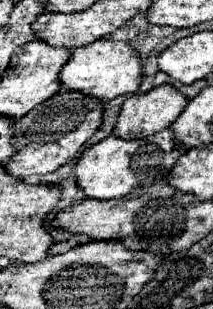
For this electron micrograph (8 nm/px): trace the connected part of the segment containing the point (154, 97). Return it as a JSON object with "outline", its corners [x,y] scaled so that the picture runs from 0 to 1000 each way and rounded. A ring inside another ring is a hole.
{"outline":[[[765,272],[765,278],[728,278],[709,298],[690,304],[643,304],[615,311],[577,330],[568,369],[549,382],[549,408],[540,408],[540,434],[559,447],[681,447],[709,440],[718,427],[746,427],[765,414],[793,414],[812,401],[812,388],[831,388],[831,375],[869,356],[869,343],[887,337],[887,317],[869,304],[850,304],[822,278],[803,272]]]}

